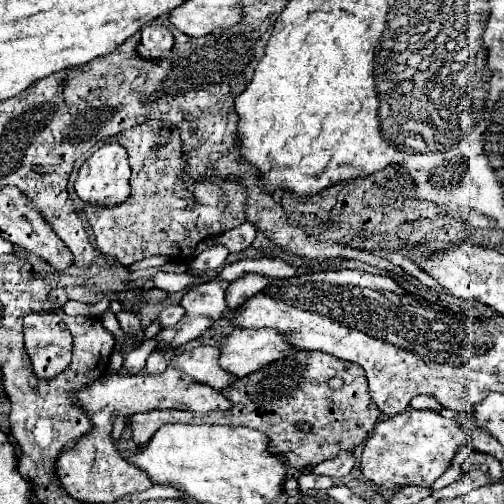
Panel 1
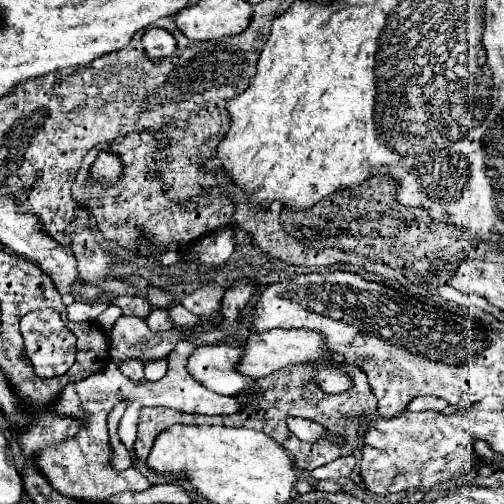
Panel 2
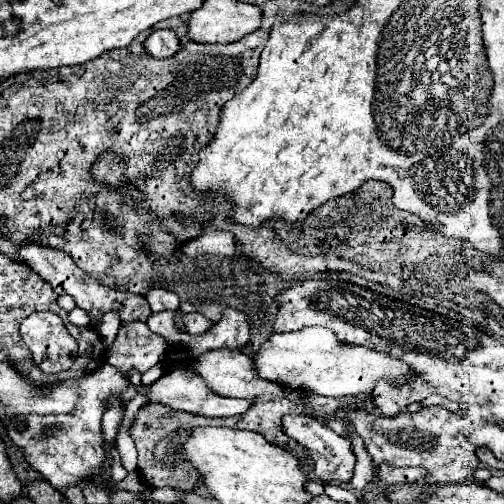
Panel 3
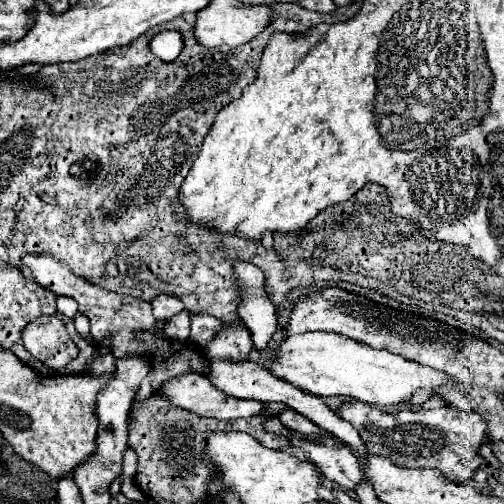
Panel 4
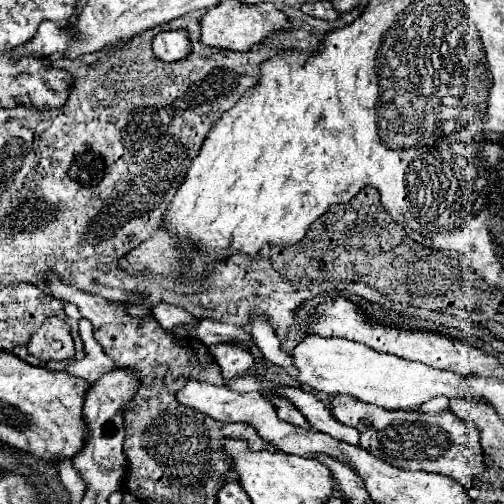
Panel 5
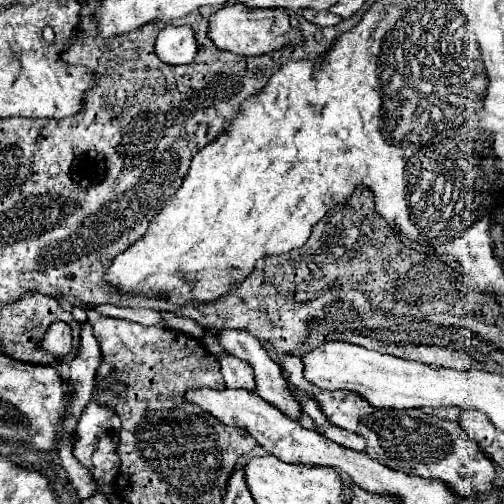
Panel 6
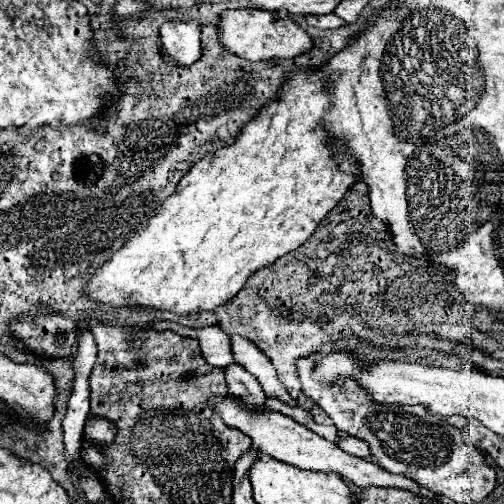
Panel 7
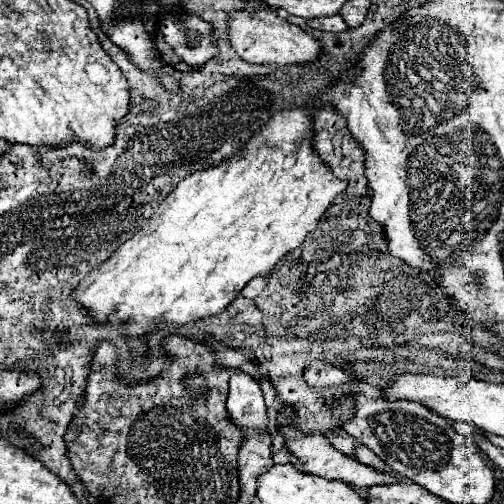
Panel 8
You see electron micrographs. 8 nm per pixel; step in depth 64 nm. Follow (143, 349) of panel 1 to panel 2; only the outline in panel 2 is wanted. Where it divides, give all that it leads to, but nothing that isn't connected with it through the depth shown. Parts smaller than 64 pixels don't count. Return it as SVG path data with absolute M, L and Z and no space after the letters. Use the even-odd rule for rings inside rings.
M138 359L125 361L119 369L122 374L131 380L138 381L144 378L144 364Z

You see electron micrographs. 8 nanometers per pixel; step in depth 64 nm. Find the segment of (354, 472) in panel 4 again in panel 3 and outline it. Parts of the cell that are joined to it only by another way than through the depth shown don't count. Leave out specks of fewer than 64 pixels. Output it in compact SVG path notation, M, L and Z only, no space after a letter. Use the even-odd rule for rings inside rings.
M288 414L282 420L282 428L284 428L284 432L288 432L288 436L292 436L296 442L300 442L310 452L310 456L314 460L314 474L318 480L346 482L352 478L356 456L352 452L352 444L348 444L348 440L344 440L344 436L332 432L324 422L320 422L316 418L308 418L308 416Z

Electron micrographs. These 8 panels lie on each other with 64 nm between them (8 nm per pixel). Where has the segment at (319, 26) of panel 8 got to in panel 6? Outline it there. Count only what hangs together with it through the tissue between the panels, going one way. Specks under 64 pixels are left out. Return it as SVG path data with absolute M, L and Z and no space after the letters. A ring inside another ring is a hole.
M300 10L300 14L302 14L306 20L314 22L314 24L320 24L320 26L334 26L334 24L338 24L338 22L342 20L340 16L336 16L336 14L328 12L328 10L324 10L324 12L316 12L316 10Z

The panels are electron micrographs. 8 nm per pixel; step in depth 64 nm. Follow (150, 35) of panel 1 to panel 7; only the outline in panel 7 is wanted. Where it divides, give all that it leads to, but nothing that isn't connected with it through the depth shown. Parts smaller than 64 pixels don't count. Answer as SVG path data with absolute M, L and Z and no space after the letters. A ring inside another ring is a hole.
M166 22L160 28L162 54L178 66L192 66L202 52L198 22Z

